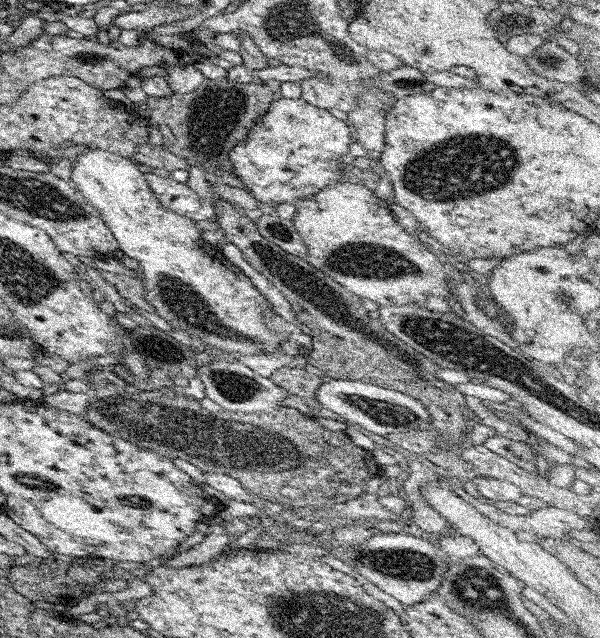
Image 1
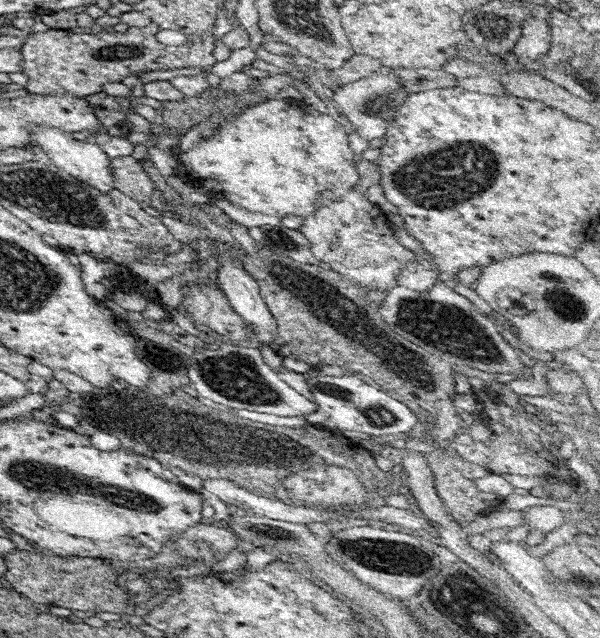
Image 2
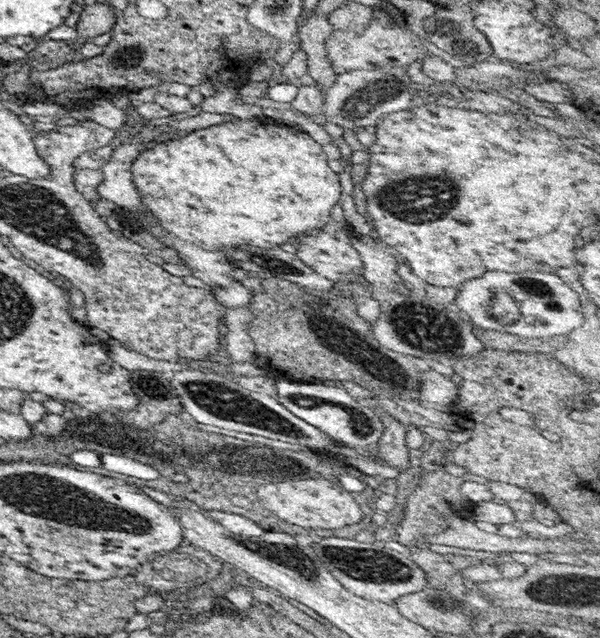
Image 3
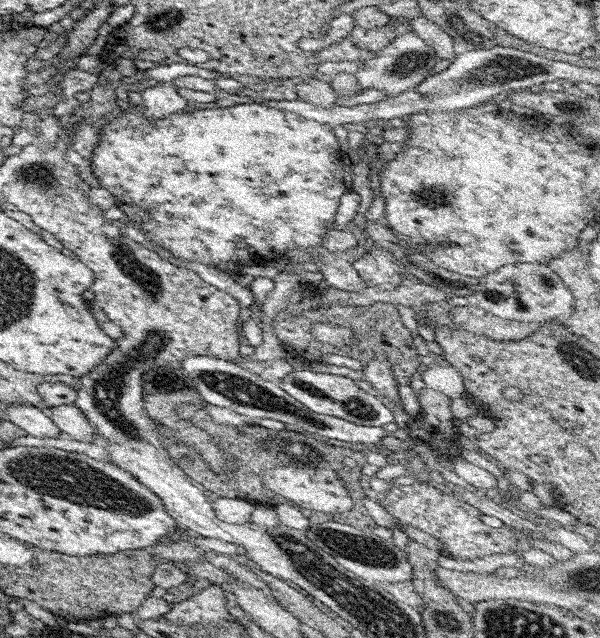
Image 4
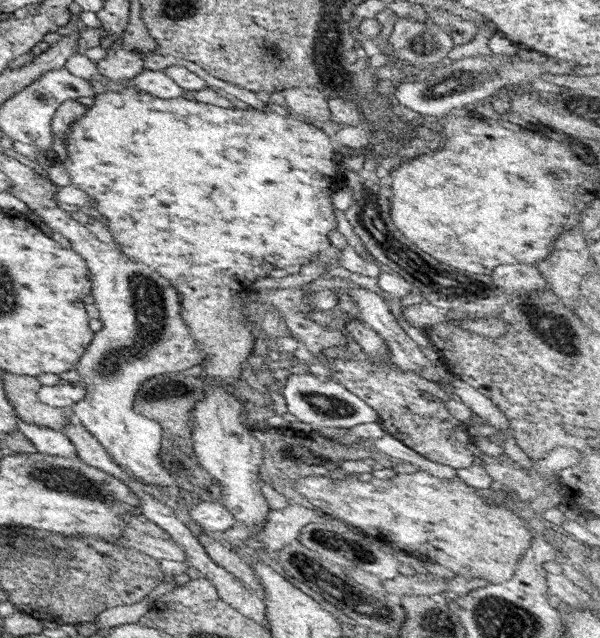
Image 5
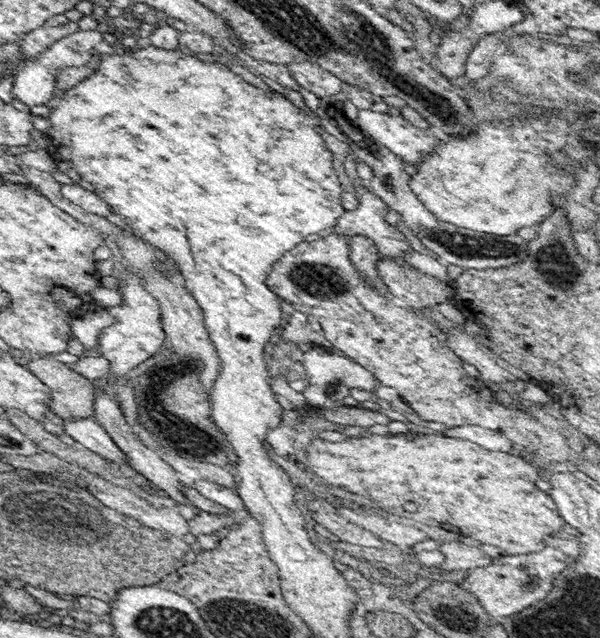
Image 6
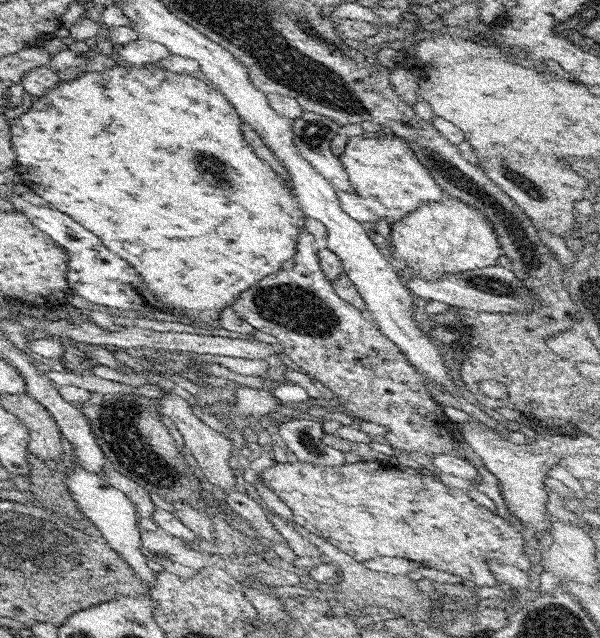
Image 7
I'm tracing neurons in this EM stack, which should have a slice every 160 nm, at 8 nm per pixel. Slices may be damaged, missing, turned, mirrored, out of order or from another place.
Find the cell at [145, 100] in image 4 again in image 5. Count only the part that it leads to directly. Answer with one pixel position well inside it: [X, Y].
[158, 83]

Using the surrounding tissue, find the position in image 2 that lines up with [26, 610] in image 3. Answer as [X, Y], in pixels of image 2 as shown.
[32, 588]

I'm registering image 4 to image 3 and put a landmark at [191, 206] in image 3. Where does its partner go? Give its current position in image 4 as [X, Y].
[208, 189]

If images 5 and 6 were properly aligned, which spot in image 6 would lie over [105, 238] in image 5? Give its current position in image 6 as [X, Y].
[125, 211]

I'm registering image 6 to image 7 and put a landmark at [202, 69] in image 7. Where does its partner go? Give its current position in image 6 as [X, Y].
[219, 40]

